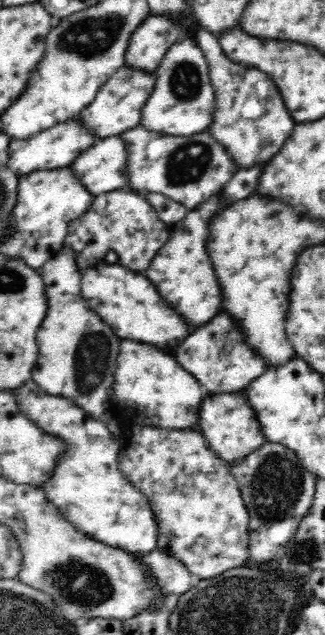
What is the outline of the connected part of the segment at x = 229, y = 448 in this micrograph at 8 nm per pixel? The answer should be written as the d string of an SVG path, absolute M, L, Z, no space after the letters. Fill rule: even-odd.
M246 389L205 397L201 405L200 419L196 430L209 440L209 446L227 464L233 463L237 458L252 452L266 440L260 419L257 418L257 412L249 400Z

